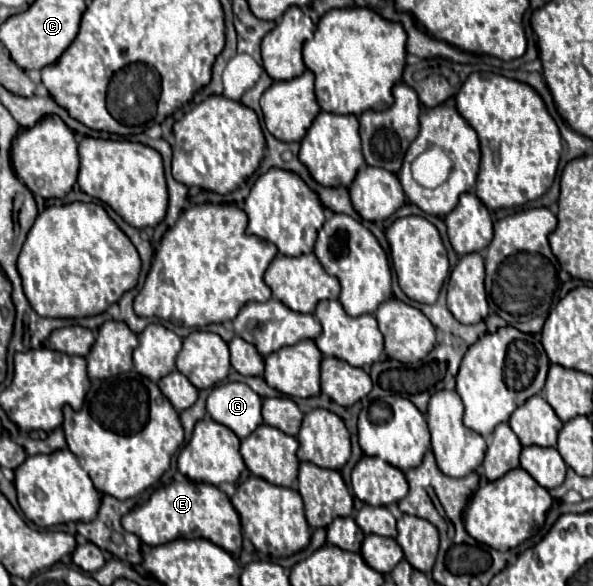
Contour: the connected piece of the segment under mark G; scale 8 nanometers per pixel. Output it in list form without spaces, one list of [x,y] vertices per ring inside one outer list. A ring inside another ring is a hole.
[[[245,383],[213,387],[207,399],[207,413],[213,421],[229,427],[239,439],[245,439],[263,423],[261,397]]]

